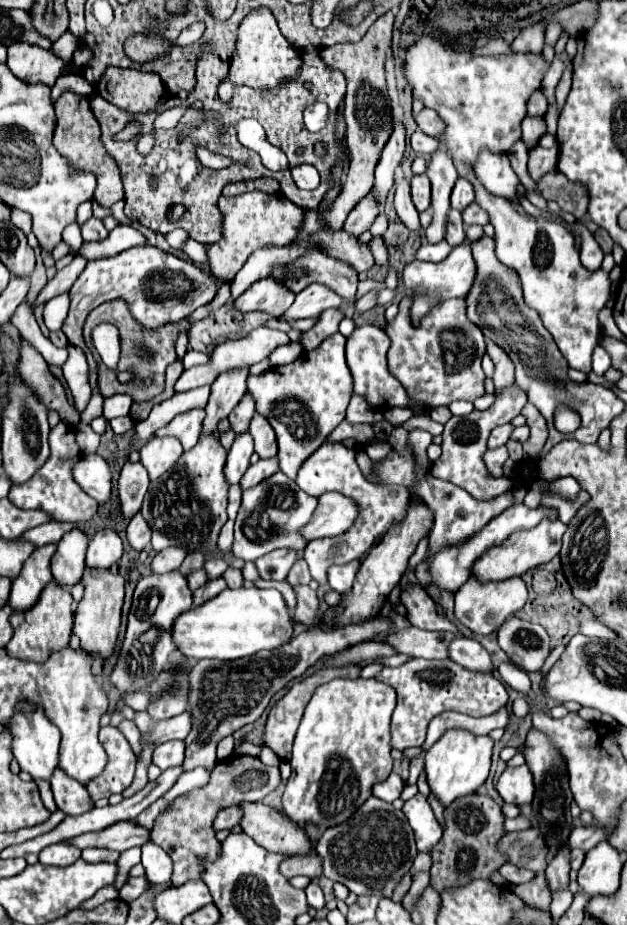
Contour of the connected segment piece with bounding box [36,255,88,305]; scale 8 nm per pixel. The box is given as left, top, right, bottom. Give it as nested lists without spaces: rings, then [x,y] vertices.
[[[76,255],[70,265],[66,265],[62,271],[58,271],[52,281],[48,281],[48,285],[40,291],[40,295],[38,295],[38,299],[36,299],[36,305],[46,303],[46,301],[50,301],[52,297],[56,297],[56,295],[60,295],[60,293],[70,291],[70,287],[72,287],[74,281],[78,279],[78,275],[84,271],[86,263],[88,263],[86,257]]]

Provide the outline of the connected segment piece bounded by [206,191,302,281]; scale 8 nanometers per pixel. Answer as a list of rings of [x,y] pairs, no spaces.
[[[248,191],[236,197],[220,197],[218,207],[222,213],[222,237],[218,243],[206,245],[208,263],[214,269],[218,279],[232,281],[232,275],[240,271],[244,259],[256,251],[256,247],[284,247],[288,245],[302,223],[302,209],[288,201],[282,193],[262,193],[262,191]]]

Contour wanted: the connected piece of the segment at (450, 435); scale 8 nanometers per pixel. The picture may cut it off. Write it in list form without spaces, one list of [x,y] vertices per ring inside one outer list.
[[[512,385],[504,389],[502,395],[496,397],[496,403],[488,411],[472,411],[470,415],[464,415],[464,417],[452,417],[444,425],[442,455],[438,461],[432,463],[432,475],[466,489],[474,499],[480,499],[480,501],[496,499],[502,493],[510,491],[514,487],[514,481],[508,477],[492,477],[486,469],[484,453],[486,453],[486,441],[490,431],[502,423],[510,423],[522,411],[524,403],[526,403],[526,393],[520,387]]]

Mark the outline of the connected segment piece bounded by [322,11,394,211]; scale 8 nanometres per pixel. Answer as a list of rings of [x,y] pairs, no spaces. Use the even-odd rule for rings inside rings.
[[[388,11],[380,15],[366,35],[358,43],[342,43],[322,49],[322,59],[328,67],[340,69],[346,75],[348,91],[344,99],[344,119],[348,125],[346,131],[346,153],[350,157],[350,169],[344,183],[350,183],[350,211],[364,199],[364,195],[374,185],[374,169],[380,161],[382,147],[392,135],[392,107],[386,89],[386,51],[392,43],[394,15]]]

